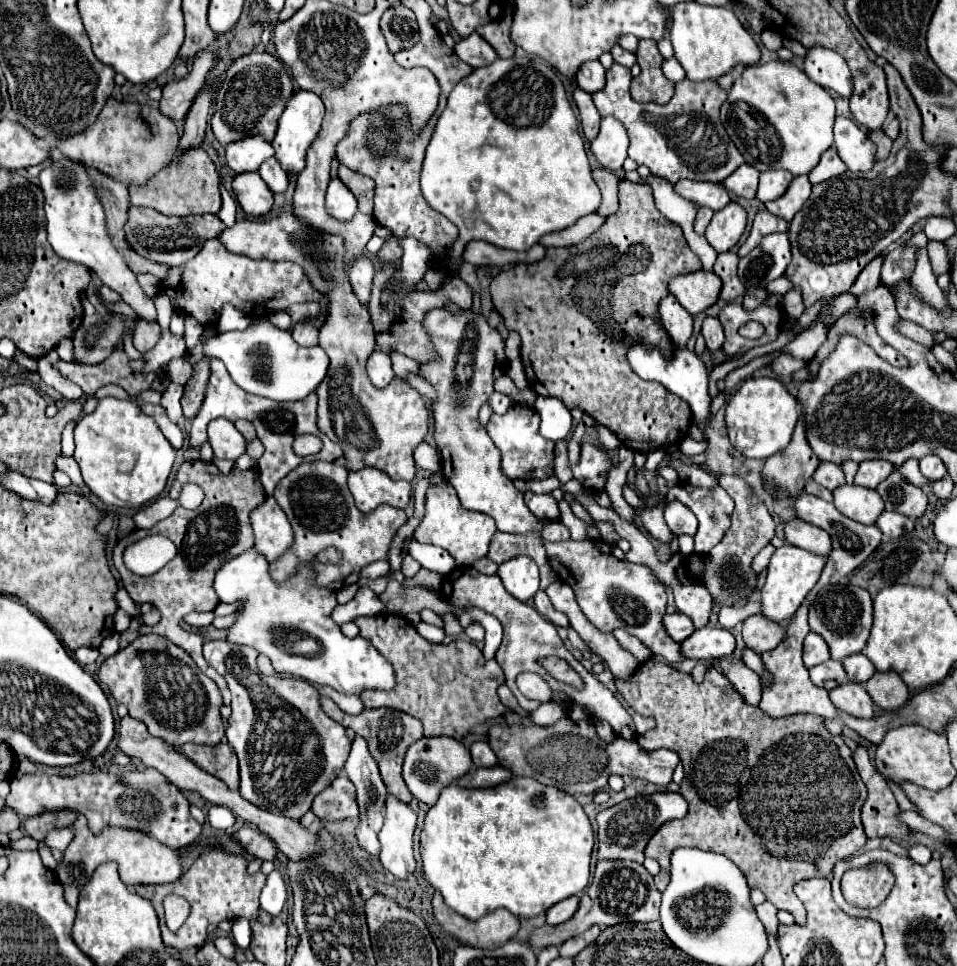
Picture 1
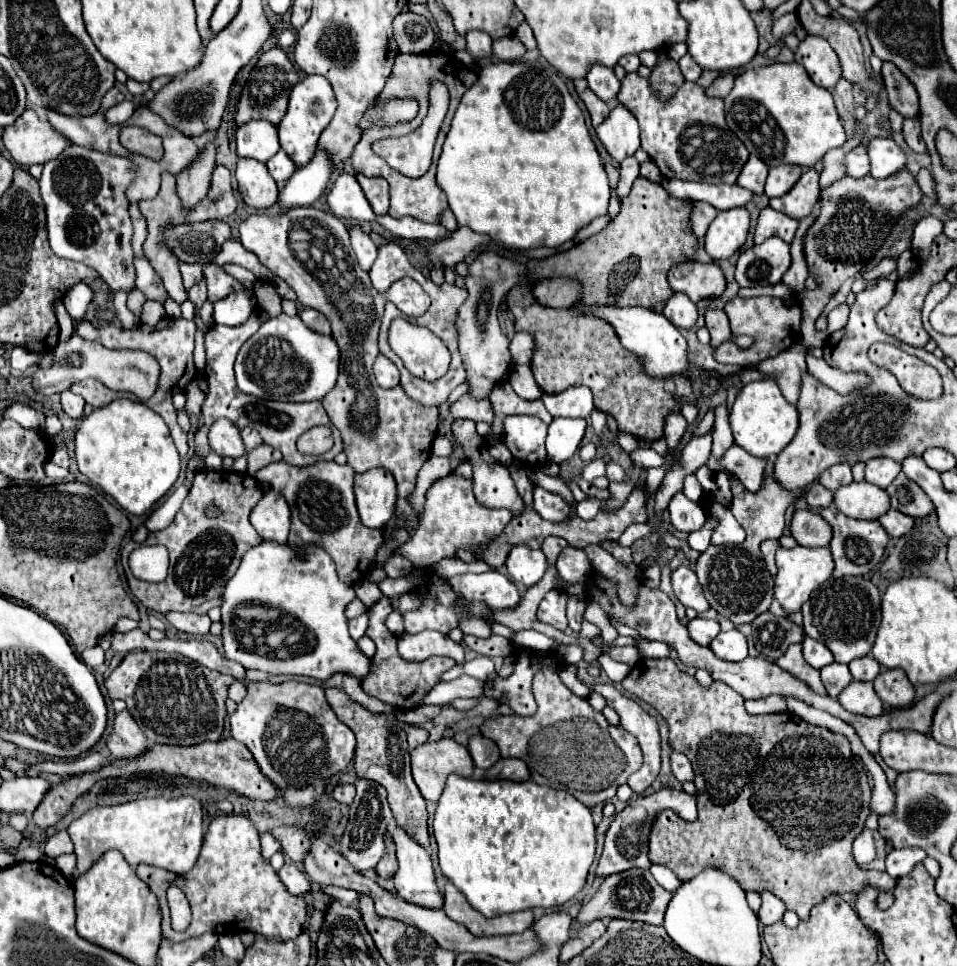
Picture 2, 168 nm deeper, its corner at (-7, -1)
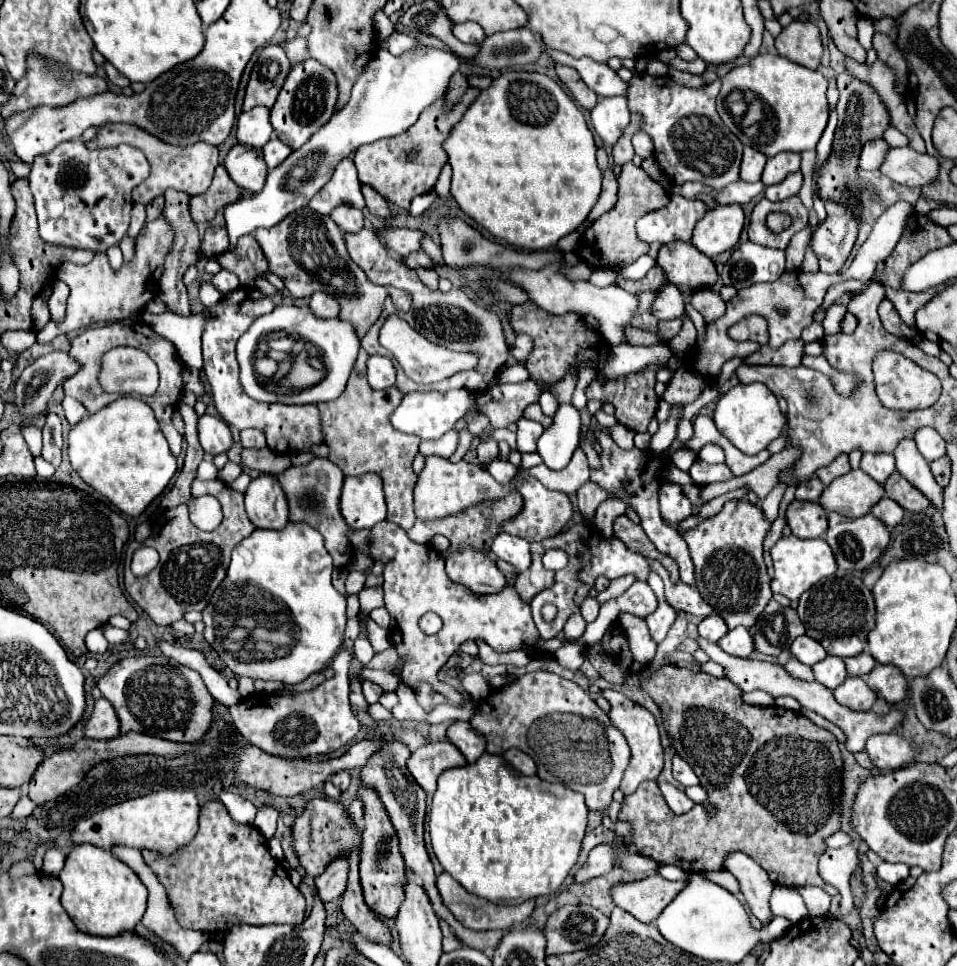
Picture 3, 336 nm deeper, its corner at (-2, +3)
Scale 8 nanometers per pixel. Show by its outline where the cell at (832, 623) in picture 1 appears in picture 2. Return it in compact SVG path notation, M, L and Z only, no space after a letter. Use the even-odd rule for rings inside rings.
M866 577L830 579L810 595L802 605L804 631L808 637L824 643L838 663L850 663L868 655L874 647L880 625L880 591Z

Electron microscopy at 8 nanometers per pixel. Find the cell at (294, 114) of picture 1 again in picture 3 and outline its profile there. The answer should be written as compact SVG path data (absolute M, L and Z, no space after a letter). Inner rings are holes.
M307 59L301 63L295 63L285 79L283 89L279 91L279 97L275 105L271 107L271 125L277 133L277 137L287 143L291 149L297 149L333 115L337 103L337 79L335 73L329 71L325 65L321 65L315 59Z

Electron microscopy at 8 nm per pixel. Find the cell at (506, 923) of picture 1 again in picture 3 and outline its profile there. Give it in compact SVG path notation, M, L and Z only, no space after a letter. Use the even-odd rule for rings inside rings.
M441 873L437 877L437 889L443 897L443 903L453 911L455 919L465 925L467 929L473 929L473 931L485 931L485 929L509 929L513 925L519 925L521 921L525 921L533 907L535 907L535 899L527 899L525 903L519 903L519 905L495 905L495 903L489 903L469 891L465 891L465 887L461 887L449 873Z

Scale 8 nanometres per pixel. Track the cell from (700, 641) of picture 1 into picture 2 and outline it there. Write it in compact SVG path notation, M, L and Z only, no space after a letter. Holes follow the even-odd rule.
M738 629L720 631L714 641L710 643L710 649L716 657L724 661L742 661L748 657L748 643L746 637Z

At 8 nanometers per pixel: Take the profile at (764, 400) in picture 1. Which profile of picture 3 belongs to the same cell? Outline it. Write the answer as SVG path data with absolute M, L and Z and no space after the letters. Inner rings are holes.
M749 383L749 385L735 385L731 387L719 401L713 413L713 421L739 451L745 455L757 455L763 451L773 439L777 439L785 427L785 417L779 411L777 397L761 383Z

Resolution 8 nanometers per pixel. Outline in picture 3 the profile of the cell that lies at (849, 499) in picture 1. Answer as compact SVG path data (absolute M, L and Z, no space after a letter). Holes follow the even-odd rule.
M857 469L833 479L833 483L823 491L819 505L845 517L861 517L869 513L869 509L873 507L873 503L877 503L881 495L883 487L873 483L869 475Z

